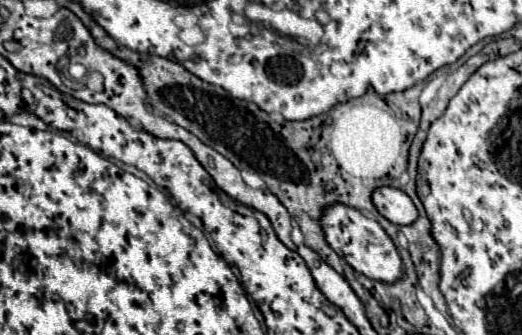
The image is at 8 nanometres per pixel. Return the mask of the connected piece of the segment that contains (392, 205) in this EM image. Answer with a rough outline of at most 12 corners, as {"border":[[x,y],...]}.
{"border":[[395,187],[371,193],[377,211],[395,225],[411,225],[417,209]]}

